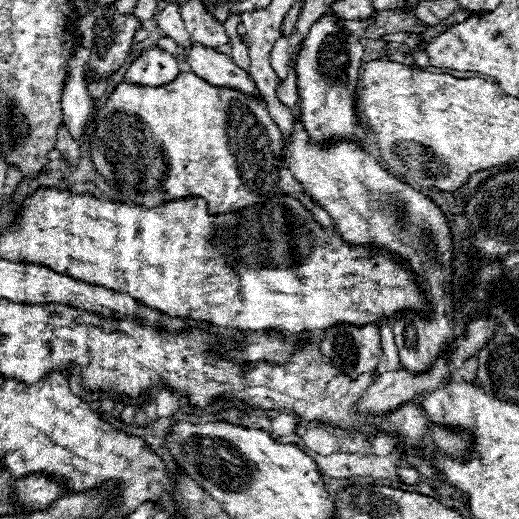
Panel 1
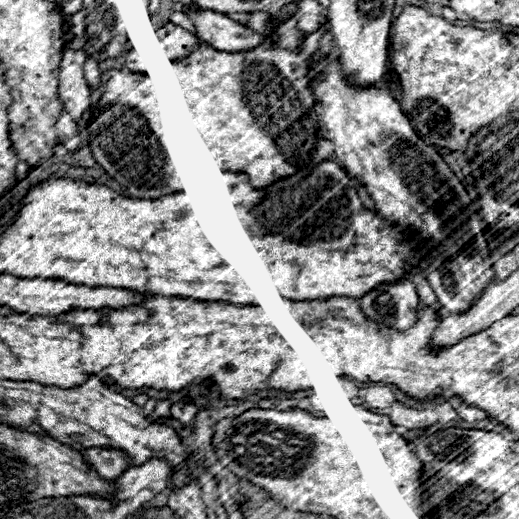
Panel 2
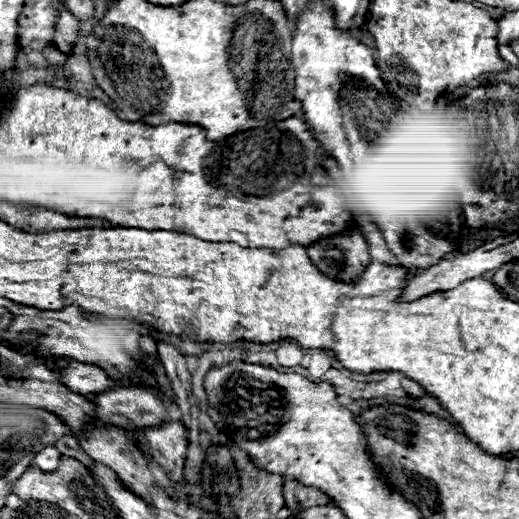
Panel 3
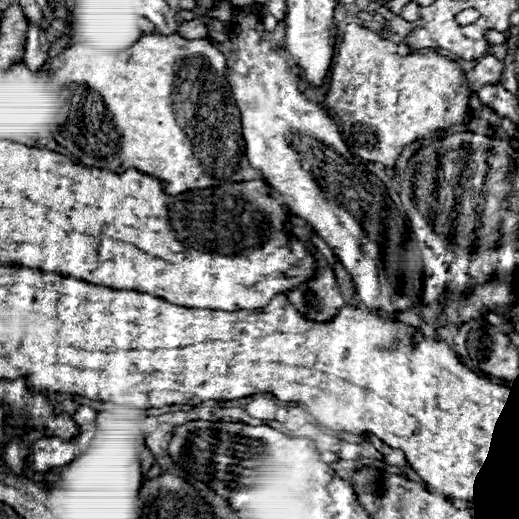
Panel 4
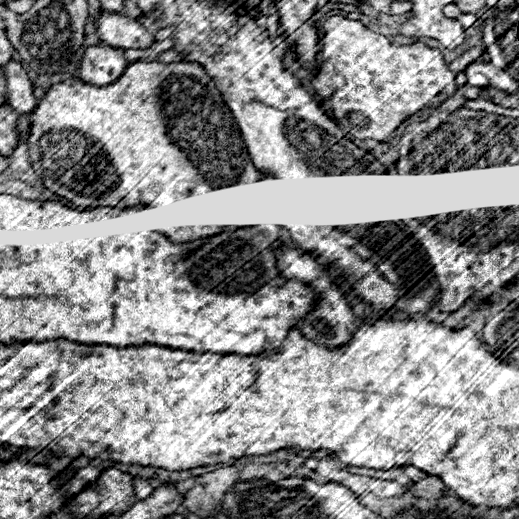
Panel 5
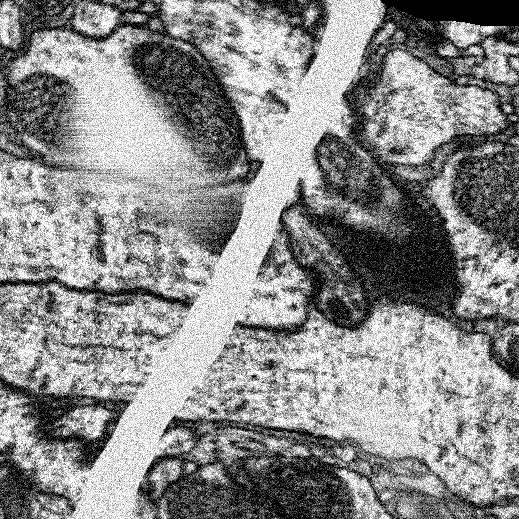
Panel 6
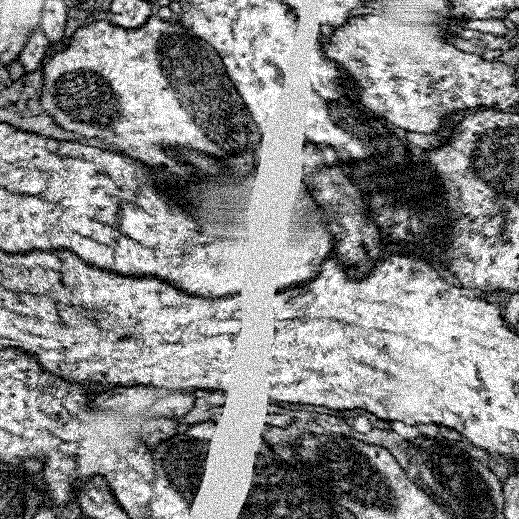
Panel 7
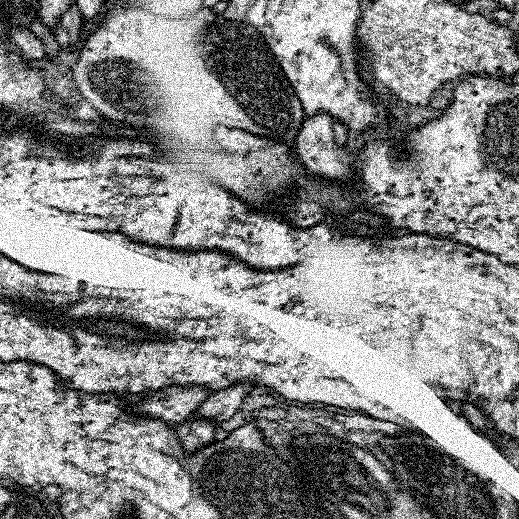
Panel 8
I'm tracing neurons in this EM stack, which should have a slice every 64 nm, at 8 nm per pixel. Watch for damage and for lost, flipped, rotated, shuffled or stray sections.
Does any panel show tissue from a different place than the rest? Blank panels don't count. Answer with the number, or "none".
none

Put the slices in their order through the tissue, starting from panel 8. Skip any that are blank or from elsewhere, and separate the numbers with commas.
8, 7, 6, 5, 4, 3, 2, 1

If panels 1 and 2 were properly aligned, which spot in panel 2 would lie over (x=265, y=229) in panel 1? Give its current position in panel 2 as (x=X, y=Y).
(x=313, y=199)

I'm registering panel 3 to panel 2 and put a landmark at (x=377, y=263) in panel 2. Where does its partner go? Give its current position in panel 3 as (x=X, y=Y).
(x=332, y=221)

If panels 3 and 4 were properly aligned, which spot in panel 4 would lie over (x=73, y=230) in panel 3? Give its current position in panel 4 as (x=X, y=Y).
(x=34, y=278)

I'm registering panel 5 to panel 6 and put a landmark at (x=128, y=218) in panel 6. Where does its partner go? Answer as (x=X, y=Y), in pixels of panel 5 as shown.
(x=137, y=269)

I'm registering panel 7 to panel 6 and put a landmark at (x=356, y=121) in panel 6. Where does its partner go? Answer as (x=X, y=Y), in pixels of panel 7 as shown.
(x=359, y=88)

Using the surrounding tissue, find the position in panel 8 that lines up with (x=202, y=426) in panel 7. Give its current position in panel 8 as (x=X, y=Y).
(x=239, y=435)

